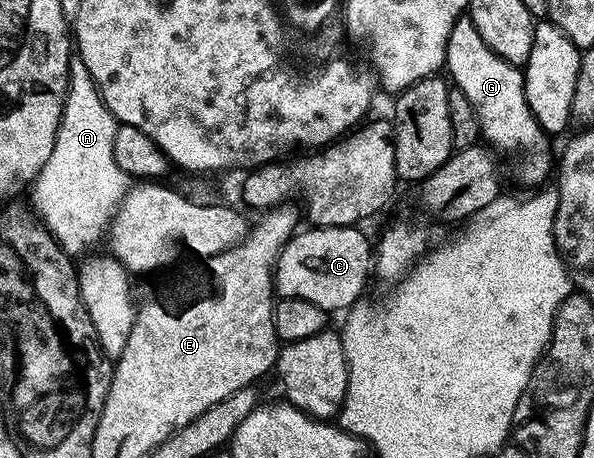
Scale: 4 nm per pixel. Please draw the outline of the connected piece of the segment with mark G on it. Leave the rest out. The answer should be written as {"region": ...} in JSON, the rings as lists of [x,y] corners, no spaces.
{"region":[[[468,17],[455,21],[447,37],[443,67],[446,72],[449,70],[448,78],[452,86],[456,90],[458,87],[465,94],[466,101],[473,106],[473,111],[481,122],[481,131],[485,134],[484,142],[498,152],[506,151],[509,155],[517,155],[514,177],[523,186],[529,187],[525,189],[540,188],[544,184],[541,182],[548,175],[550,178],[555,159],[554,156],[553,159],[549,156],[550,136],[539,126],[525,100],[525,77],[522,68],[503,61],[503,57],[494,53],[483,41],[483,37],[479,37],[479,29],[475,29]]]}

